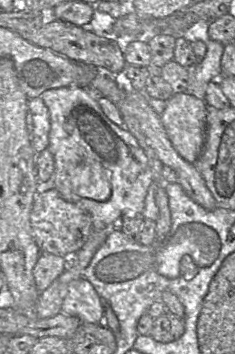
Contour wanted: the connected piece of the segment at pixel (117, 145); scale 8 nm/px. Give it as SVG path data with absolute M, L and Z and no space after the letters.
M68 86L47 90L39 96L47 106L51 128L48 150L53 154L55 189L67 201L85 209L92 218L93 229L117 227L126 213L142 214L152 171L137 139L125 127L118 127L102 111L96 96L81 87Z

